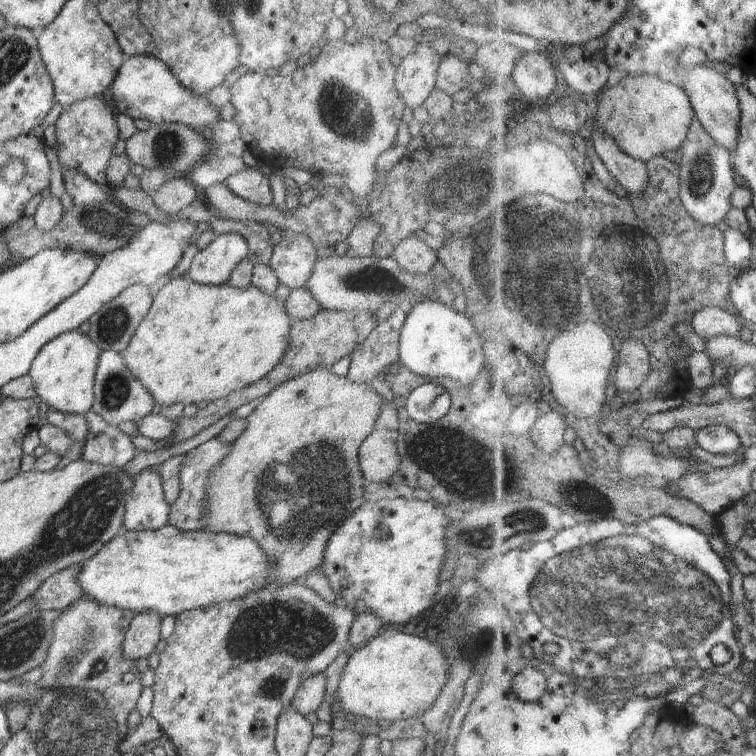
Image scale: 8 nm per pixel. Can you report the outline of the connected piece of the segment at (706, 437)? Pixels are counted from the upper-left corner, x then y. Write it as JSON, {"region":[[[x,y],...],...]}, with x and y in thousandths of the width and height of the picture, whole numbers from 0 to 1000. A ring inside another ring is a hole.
{"region":[[[937,562],[922,571],[922,587],[946,602],[976,599],[981,590],[981,578],[960,562]]]}

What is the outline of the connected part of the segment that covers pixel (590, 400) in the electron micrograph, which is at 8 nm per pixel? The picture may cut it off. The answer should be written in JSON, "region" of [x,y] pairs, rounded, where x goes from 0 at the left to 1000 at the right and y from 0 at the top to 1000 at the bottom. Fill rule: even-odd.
{"region":[[[770,426],[743,439],[725,466],[725,495],[735,526],[765,553],[788,550],[796,542],[807,505],[812,504],[812,479],[819,471],[824,452],[816,446],[810,450],[799,434],[786,426]]]}

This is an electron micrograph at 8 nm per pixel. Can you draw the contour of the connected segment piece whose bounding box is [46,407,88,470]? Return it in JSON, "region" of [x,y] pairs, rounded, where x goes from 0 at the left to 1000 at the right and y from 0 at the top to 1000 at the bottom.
{"region":[[[69,538],[61,542],[62,558],[69,563],[85,570],[90,577],[98,581],[95,593],[90,601],[85,603],[74,616],[74,622],[87,618],[93,611],[102,610],[107,606],[107,598],[116,574],[115,556],[111,549],[90,548],[75,544]]]}

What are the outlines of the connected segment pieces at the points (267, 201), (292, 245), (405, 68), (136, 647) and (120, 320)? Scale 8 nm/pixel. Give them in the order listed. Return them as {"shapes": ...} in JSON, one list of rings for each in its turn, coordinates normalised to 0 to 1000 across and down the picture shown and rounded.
{"shapes":[[[[327,221],[325,225],[303,233],[298,242],[321,263],[333,270],[357,272],[361,270],[360,250],[356,238],[340,221]]],[[[378,307],[373,311],[373,317],[368,323],[361,324],[354,352],[362,358],[372,376],[377,376],[385,382],[393,382],[401,381],[403,370],[413,360],[418,343],[421,343],[418,329],[405,311]]],[[[552,58],[524,89],[522,112],[537,143],[558,138],[577,115],[583,74],[566,60]]],[[[204,808],[179,811],[165,836],[163,866],[179,876],[184,870],[196,870],[212,849],[214,816]]],[[[175,377],[163,384],[153,394],[142,399],[124,418],[118,421],[119,434],[115,438],[116,447],[134,464],[151,464],[160,470],[167,466],[173,454],[181,431],[190,423],[198,410],[204,392],[198,388],[198,380],[193,377]]]]}

